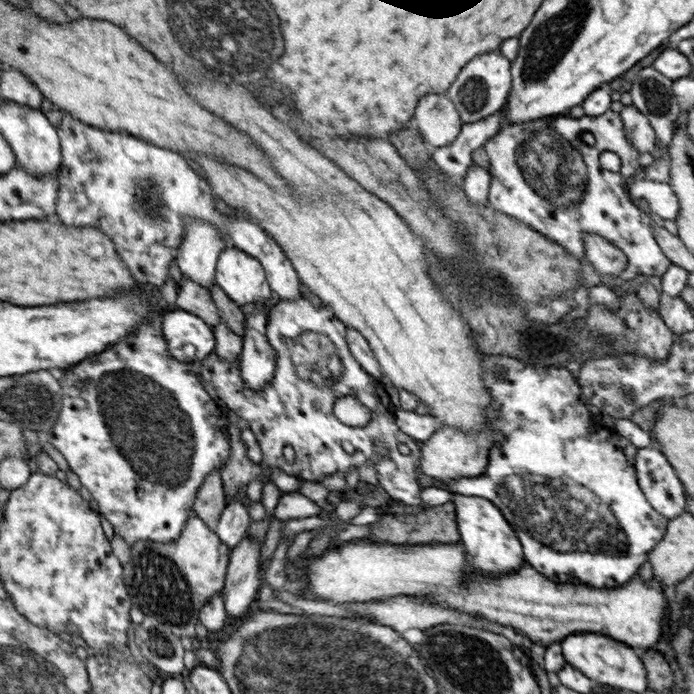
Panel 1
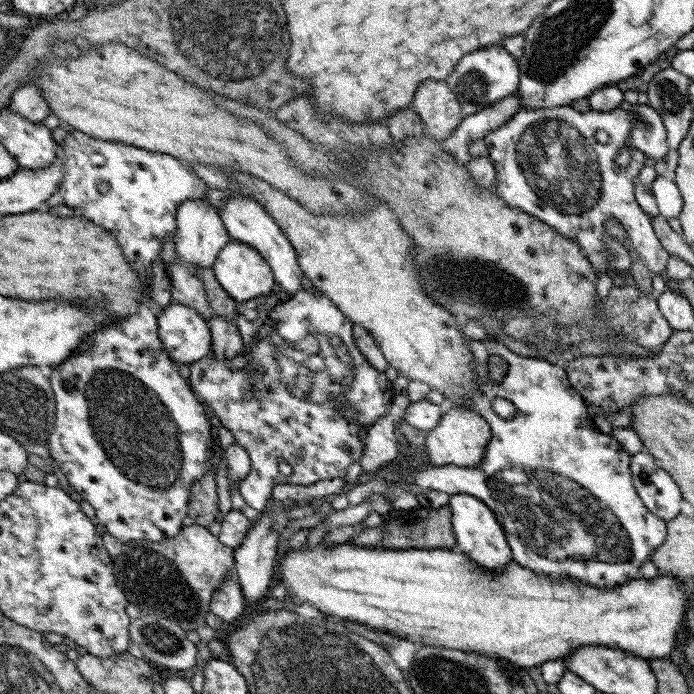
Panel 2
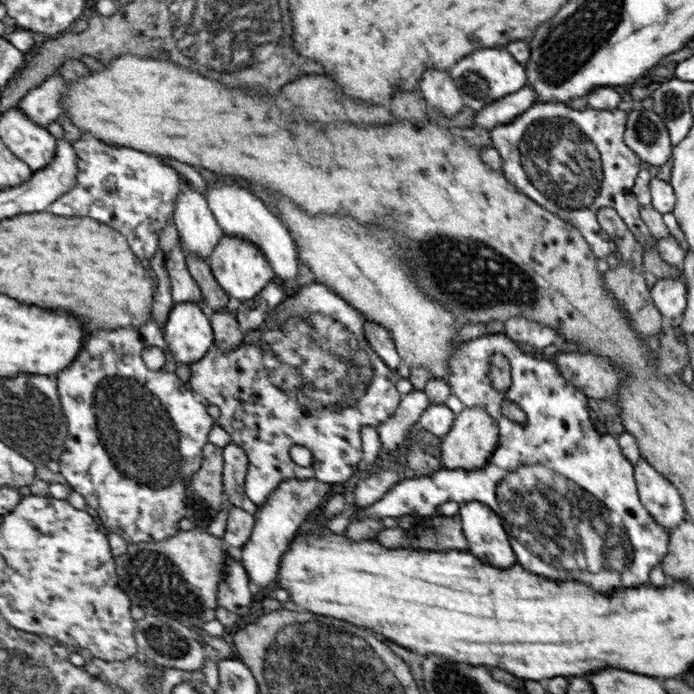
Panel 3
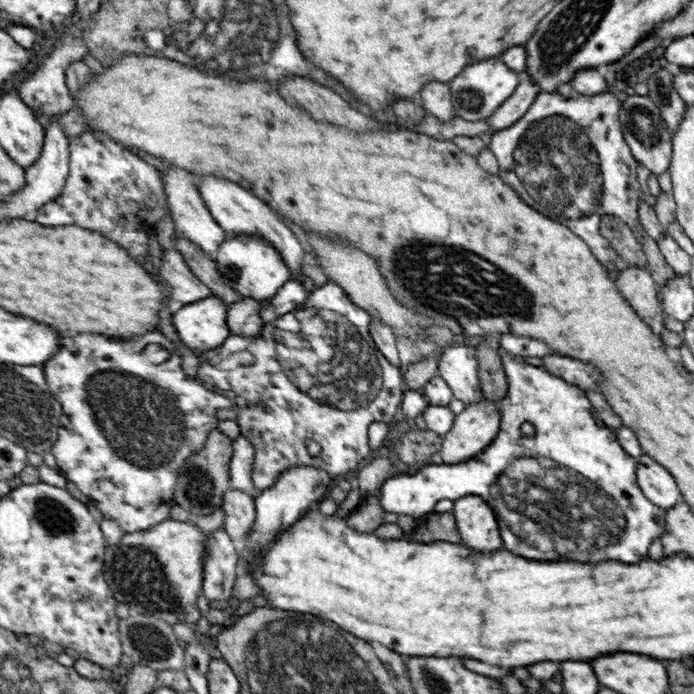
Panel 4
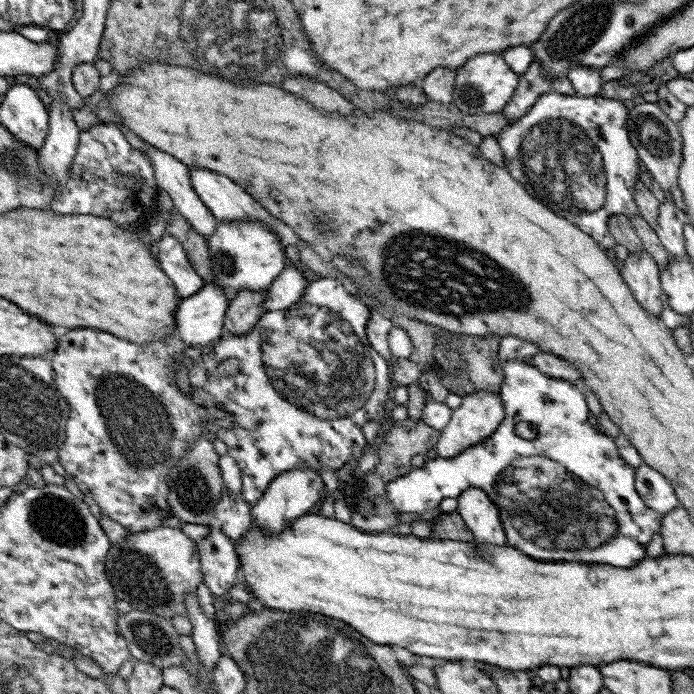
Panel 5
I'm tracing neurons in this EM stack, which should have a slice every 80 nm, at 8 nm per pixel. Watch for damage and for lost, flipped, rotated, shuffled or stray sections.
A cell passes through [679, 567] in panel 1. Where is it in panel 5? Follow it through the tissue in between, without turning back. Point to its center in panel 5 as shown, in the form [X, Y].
[679, 536]

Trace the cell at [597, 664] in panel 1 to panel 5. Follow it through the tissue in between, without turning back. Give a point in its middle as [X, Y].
[649, 689]

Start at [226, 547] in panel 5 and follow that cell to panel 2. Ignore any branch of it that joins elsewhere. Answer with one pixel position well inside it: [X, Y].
[228, 602]

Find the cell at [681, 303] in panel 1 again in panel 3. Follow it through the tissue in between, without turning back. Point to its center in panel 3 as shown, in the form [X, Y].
[670, 296]

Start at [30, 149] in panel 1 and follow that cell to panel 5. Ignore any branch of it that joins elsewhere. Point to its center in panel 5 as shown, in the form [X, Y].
[24, 113]

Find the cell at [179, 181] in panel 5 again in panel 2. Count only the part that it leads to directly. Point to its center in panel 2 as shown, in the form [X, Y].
[201, 234]

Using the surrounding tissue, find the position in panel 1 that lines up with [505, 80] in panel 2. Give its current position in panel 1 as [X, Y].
[503, 87]

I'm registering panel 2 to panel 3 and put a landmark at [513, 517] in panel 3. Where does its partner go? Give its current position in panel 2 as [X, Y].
[506, 508]

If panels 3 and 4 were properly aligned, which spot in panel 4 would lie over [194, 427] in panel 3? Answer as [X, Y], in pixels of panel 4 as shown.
[203, 413]

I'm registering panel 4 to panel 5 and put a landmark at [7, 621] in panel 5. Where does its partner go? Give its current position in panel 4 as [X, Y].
[1, 623]

